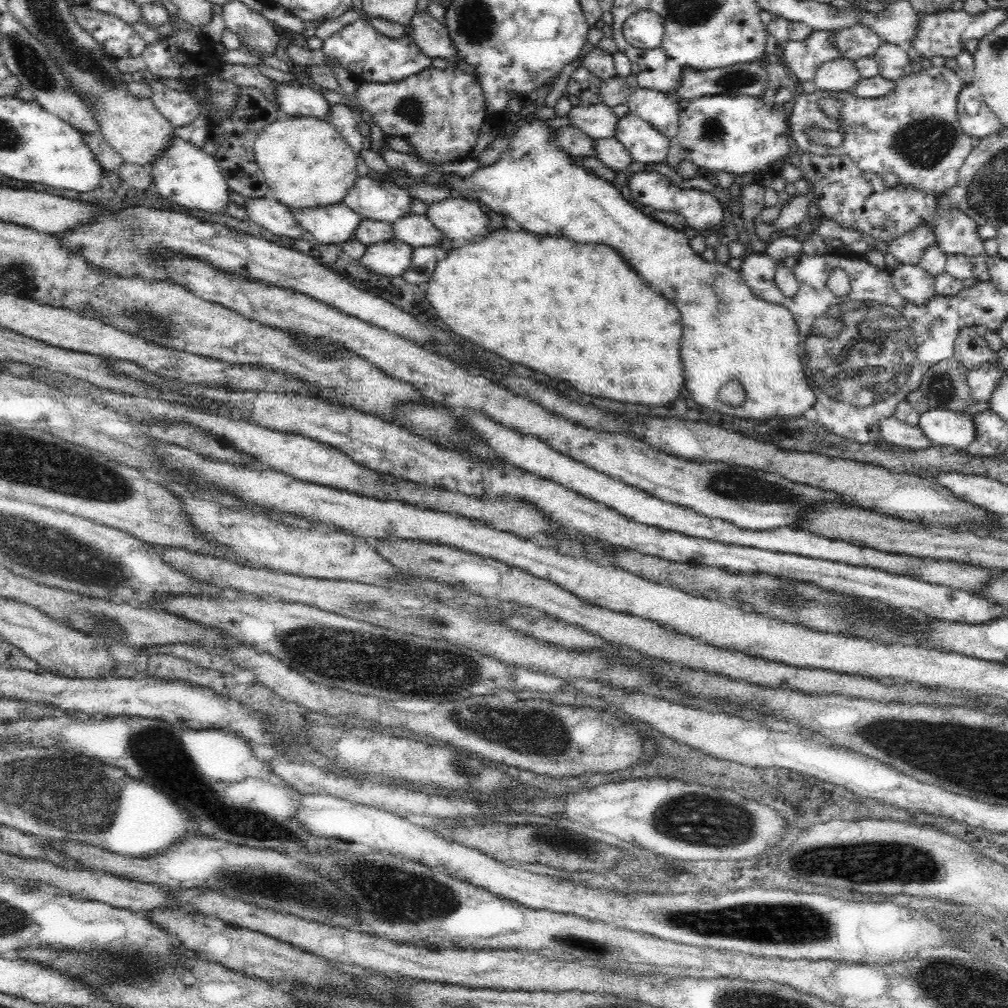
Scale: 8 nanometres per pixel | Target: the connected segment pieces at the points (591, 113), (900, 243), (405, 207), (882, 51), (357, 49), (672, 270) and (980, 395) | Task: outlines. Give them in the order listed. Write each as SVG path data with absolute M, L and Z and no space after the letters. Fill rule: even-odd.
M594 104L594 106L572 106L568 114L572 126L580 128L584 134L588 134L594 142L602 138L614 138L618 120L612 108L606 104Z
M916 226L914 230L906 232L902 238L896 238L888 244L886 252L894 254L900 266L906 264L920 264L922 254L934 246L934 234L928 226Z
M358 178L356 184L346 192L342 204L362 216L362 220L394 224L398 218L410 216L412 196L390 180Z
M882 44L876 54L874 60L878 62L878 74L884 80L900 80L906 74L912 74L910 68L910 60L906 54L906 46L894 46L894 44Z
M366 18L356 20L356 22L348 24L346 28L338 30L336 34L332 34L330 38L326 38L322 50L326 56L338 60L340 66L346 68L362 84L400 82L404 78L410 78L412 74L418 74L432 66L432 58L428 58L426 54L420 52L420 48L416 46L416 40L412 40L410 36L400 36L394 40L386 38L378 30L374 30L372 22Z
M542 118L524 124L524 126L510 138L508 150L506 150L506 152L500 156L500 160L494 162L492 166L488 166L488 168L482 166L482 168L478 168L478 170L476 170L472 176L468 176L468 178L460 178L460 176L456 176L456 174L448 174L438 186L450 188L450 190L452 190L452 196L460 196L460 198L466 198L466 200L468 200L468 196L470 196L470 200L488 206L490 210L502 214L506 220L518 222L522 230L528 230L528 232L532 232L532 234L552 236L552 238L564 236L564 238L568 238L568 240L572 240L572 242L576 242L576 244L602 244L602 246L610 246L614 252L618 252L618 254L622 256L622 260L624 260L640 278L644 278L644 282L648 282L648 286L652 286L652 290L660 292L666 300L672 300L672 304L680 310L682 322L684 322L684 334L682 334L684 338L682 338L682 346L680 346L680 358L682 358L682 364L684 364L684 384L686 384L688 396L690 396L692 400L696 400L700 406L714 408L714 410L718 410L718 412L722 412L722 414L730 414L730 416L738 416L738 418L758 418L758 420L764 420L764 422L766 422L766 420L778 422L778 420L786 420L786 418L792 418L792 420L794 420L794 418L804 416L804 412L808 412L808 408L814 408L816 394L814 394L814 390L812 390L812 386L810 386L810 382L808 382L808 376L806 376L806 372L804 372L804 362L802 362L802 352L800 352L800 346L802 346L802 342L800 342L800 330L798 330L798 324L796 324L792 312L790 312L786 306L778 306L778 304L772 304L772 302L766 302L766 300L756 298L756 296L750 292L750 288L748 288L748 284L744 282L744 278L742 278L736 270L732 270L732 268L728 268L728 266L722 266L722 264L716 264L716 262L706 262L700 254L696 254L696 252L692 250L690 238L686 238L684 232L680 232L680 230L676 230L676 228L668 228L668 226L656 222L652 216L646 216L642 210L638 210L636 206L632 206L630 200L628 200L628 196L622 194L612 182L606 182L604 178L598 178L596 174L584 170L584 166L576 164L576 160L574 160L568 152L564 152L562 148L556 146L556 130L548 128ZM734 380L740 382L742 388L746 390L746 402L744 402L742 406L738 406L738 408L726 406L726 404L722 404L722 402L718 400L720 388L722 388L724 384L734 382Z
M1000 362L996 364L984 364L974 370L968 370L966 384L970 386L970 396L974 402L988 402L992 392L996 390L998 382L1004 376L1004 368Z

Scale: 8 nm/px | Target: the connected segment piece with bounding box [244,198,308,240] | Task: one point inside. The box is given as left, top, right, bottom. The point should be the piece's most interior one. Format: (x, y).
(274, 216)

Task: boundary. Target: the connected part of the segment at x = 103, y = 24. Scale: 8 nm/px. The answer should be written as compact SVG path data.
M76 6L72 8L72 16L96 42L102 44L102 48L114 60L136 58L148 48L146 40L134 30L132 24L122 22L112 14L102 14L86 6Z

